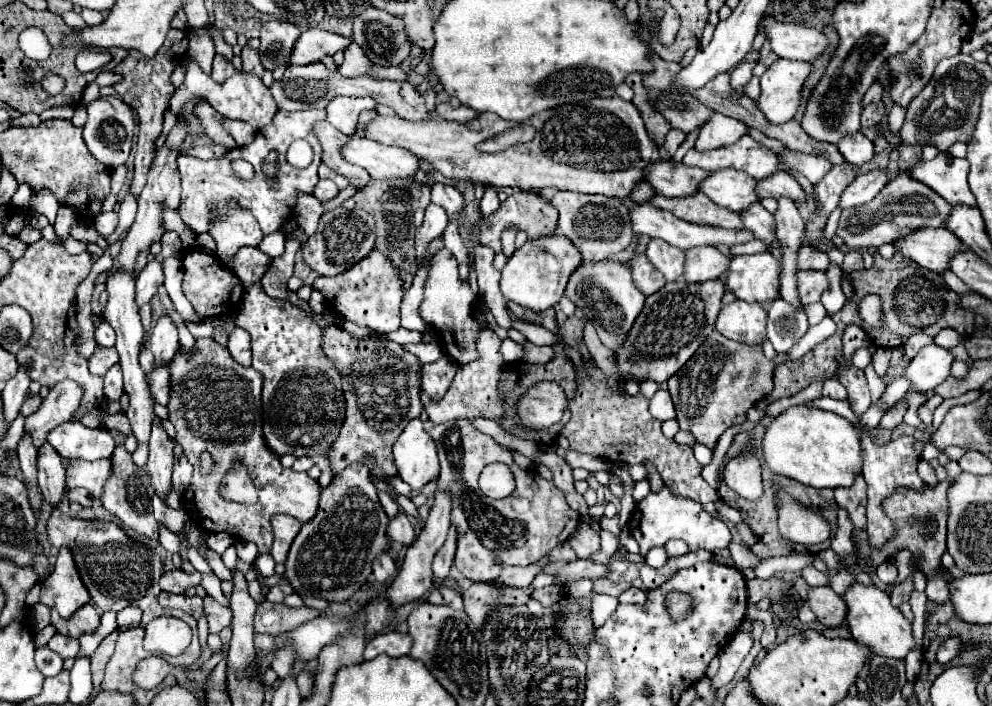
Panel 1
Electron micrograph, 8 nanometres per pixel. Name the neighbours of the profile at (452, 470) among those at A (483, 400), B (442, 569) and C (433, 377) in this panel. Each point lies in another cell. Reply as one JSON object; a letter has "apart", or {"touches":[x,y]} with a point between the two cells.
{"A":{"touches":[447,421]},"B":{"touches":[455,543]},"C":"apart"}

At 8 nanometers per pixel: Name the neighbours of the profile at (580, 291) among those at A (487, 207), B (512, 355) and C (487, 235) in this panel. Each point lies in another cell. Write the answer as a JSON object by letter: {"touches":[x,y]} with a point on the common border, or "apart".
{"A":"apart","B":"apart","C":"apart"}

